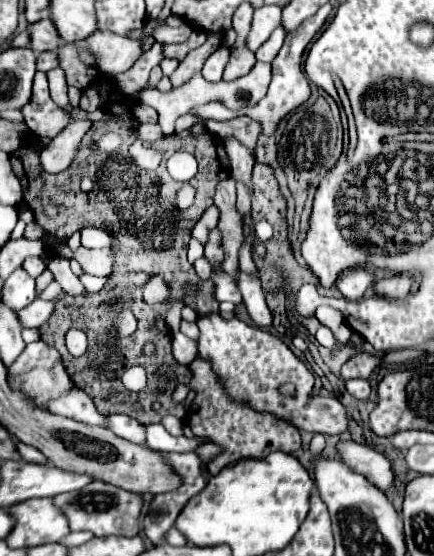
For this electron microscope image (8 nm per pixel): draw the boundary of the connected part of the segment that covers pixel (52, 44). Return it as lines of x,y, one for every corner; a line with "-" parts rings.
50,18
36,22
30,28
30,36
32,36
32,50
36,54
40,54
44,50
58,50
62,44
60,34
58,34
58,30

